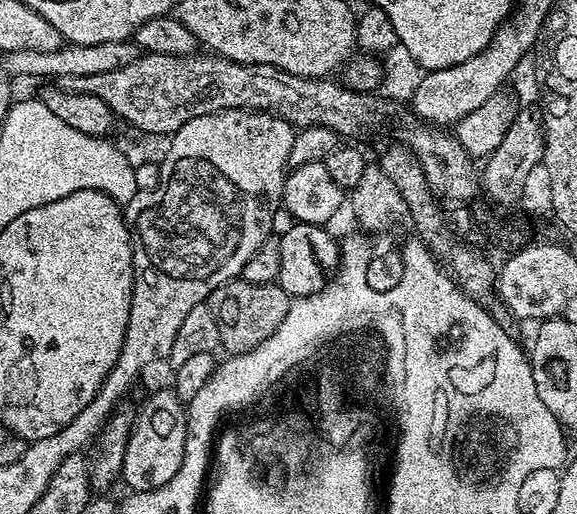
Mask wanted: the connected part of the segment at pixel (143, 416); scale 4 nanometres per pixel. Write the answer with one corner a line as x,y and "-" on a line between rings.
174,390
159,391
156,395
151,395
143,403
143,408
138,408
135,424
129,437
129,445
125,449
123,458
123,470
121,472
122,482
127,482
131,486
132,492
152,491
169,481
181,469
181,461
185,453
185,437
187,436
187,413
185,404
175,396

